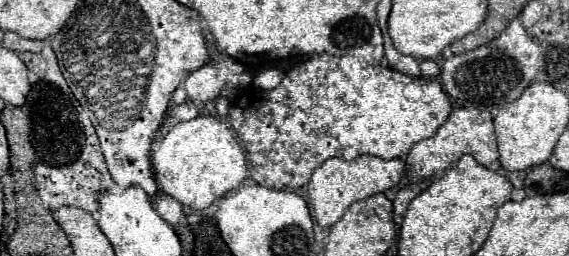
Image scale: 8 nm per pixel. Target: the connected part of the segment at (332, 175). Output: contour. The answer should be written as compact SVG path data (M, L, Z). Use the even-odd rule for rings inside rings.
M358 156L354 160L342 160L342 158L330 158L322 166L318 166L308 182L308 196L314 208L316 222L320 226L332 226L340 220L344 210L358 200L366 200L378 192L384 192L398 184L402 176L404 160L402 158L392 158L392 160L382 160L378 156Z

